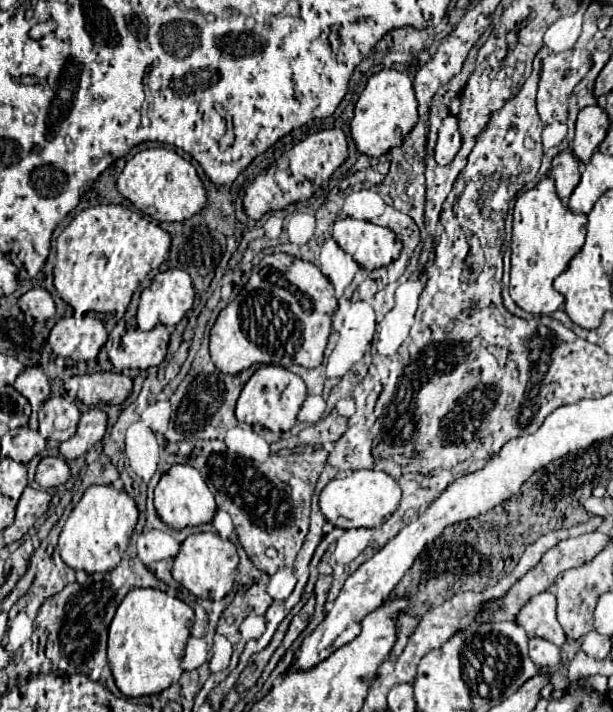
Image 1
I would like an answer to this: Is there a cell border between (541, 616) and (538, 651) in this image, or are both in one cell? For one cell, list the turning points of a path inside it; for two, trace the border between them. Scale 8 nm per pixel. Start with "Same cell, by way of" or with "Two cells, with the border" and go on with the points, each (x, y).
Two cells, with the border (527, 638), (545, 638), (545, 640), (553, 642), (555, 646), (558, 646), (562, 650)

